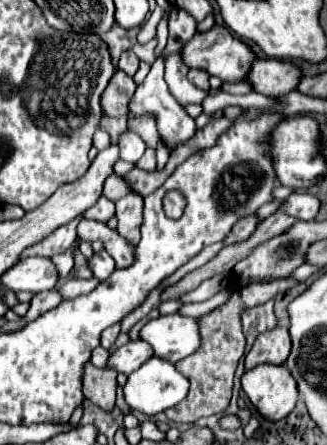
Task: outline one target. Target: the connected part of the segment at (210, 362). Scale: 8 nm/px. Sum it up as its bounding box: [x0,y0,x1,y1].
[165,280,297,422]

